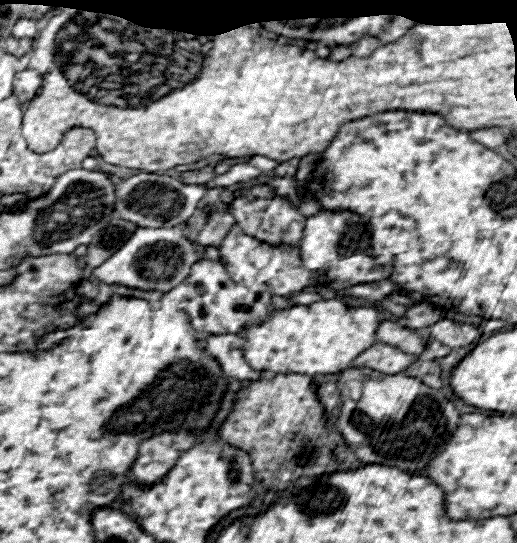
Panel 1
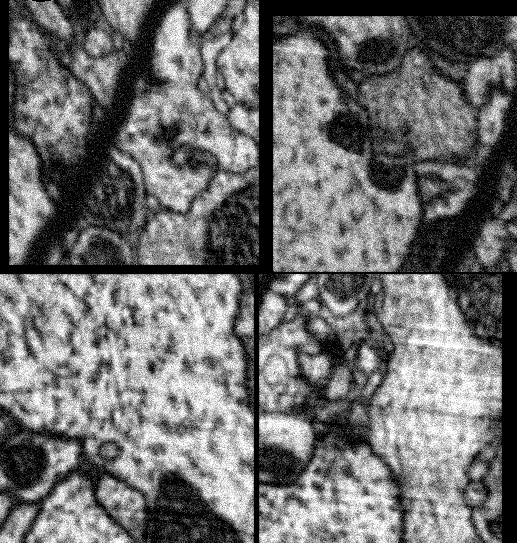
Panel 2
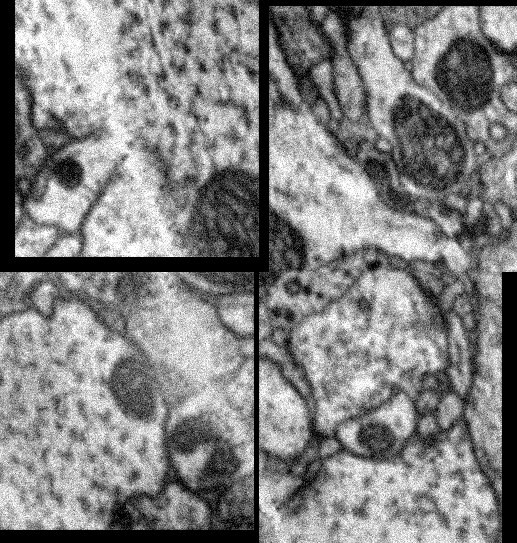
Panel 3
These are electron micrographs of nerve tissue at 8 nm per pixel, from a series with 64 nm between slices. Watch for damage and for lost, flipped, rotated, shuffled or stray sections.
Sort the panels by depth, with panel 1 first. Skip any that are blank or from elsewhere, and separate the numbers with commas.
1, 2, 3

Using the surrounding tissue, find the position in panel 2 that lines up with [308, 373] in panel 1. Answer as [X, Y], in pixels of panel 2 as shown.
[477, 139]

